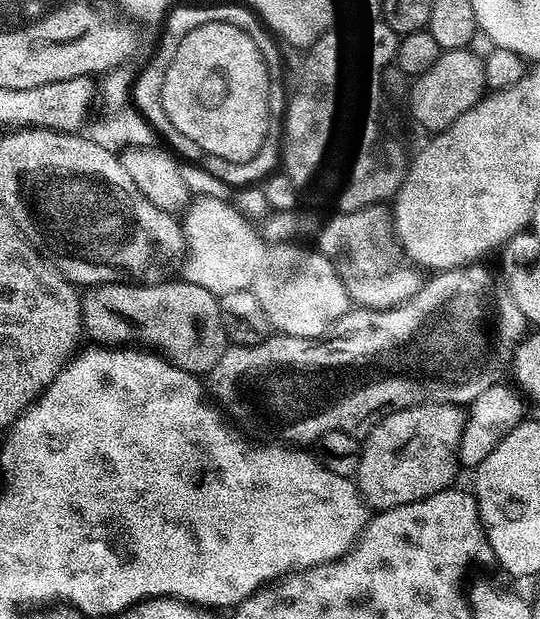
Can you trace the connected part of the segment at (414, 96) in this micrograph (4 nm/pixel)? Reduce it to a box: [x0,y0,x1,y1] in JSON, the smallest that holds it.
[408,48,486,132]

